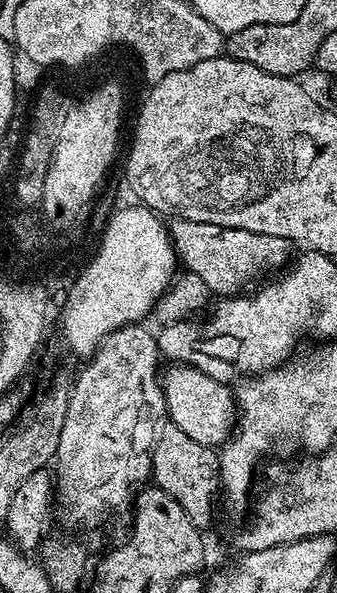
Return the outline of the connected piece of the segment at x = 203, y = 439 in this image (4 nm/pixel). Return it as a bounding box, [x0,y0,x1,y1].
[161,365,236,448]

